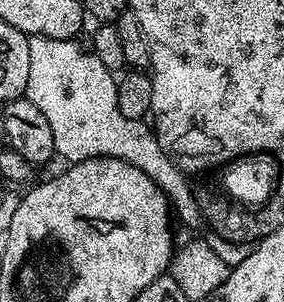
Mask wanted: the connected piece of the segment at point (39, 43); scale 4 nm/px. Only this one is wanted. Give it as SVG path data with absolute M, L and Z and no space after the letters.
M30 38L30 63L25 97L40 108L51 124L55 155L67 163L89 158L123 158L138 166L162 189L172 203L173 213L194 230L203 225L198 194L190 191L187 175L162 150L158 136L143 119L129 118L118 110L115 75L89 49L81 50L77 41L65 38Z

